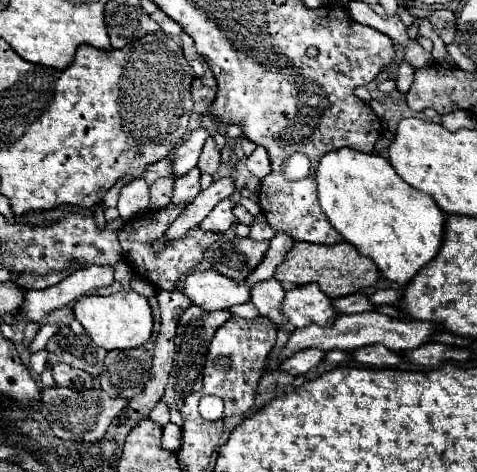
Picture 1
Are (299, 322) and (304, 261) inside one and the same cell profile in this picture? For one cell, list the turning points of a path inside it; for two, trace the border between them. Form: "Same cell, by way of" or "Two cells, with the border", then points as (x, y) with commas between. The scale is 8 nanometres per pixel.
Two cells, with the border (285, 291), (292, 288), (300, 287), (304, 284), (316, 283), (320, 287), (320, 290), (324, 292), (326, 296), (329, 296), (331, 299)

